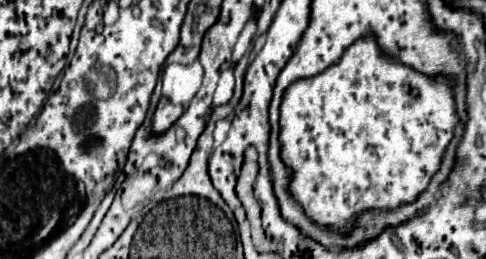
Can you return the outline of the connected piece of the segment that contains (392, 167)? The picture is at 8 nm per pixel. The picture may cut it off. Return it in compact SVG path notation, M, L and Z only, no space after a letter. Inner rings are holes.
M372 34L358 38L348 46L340 62L334 62L312 78L296 80L282 96L280 158L284 158L284 166L288 166L292 178L288 192L314 224L346 236L354 230L356 216L362 212L396 210L418 200L442 166L446 148L454 138L456 122L452 78L444 78L444 74L428 78L428 74L384 58ZM414 88L420 90L418 96L410 94Z

